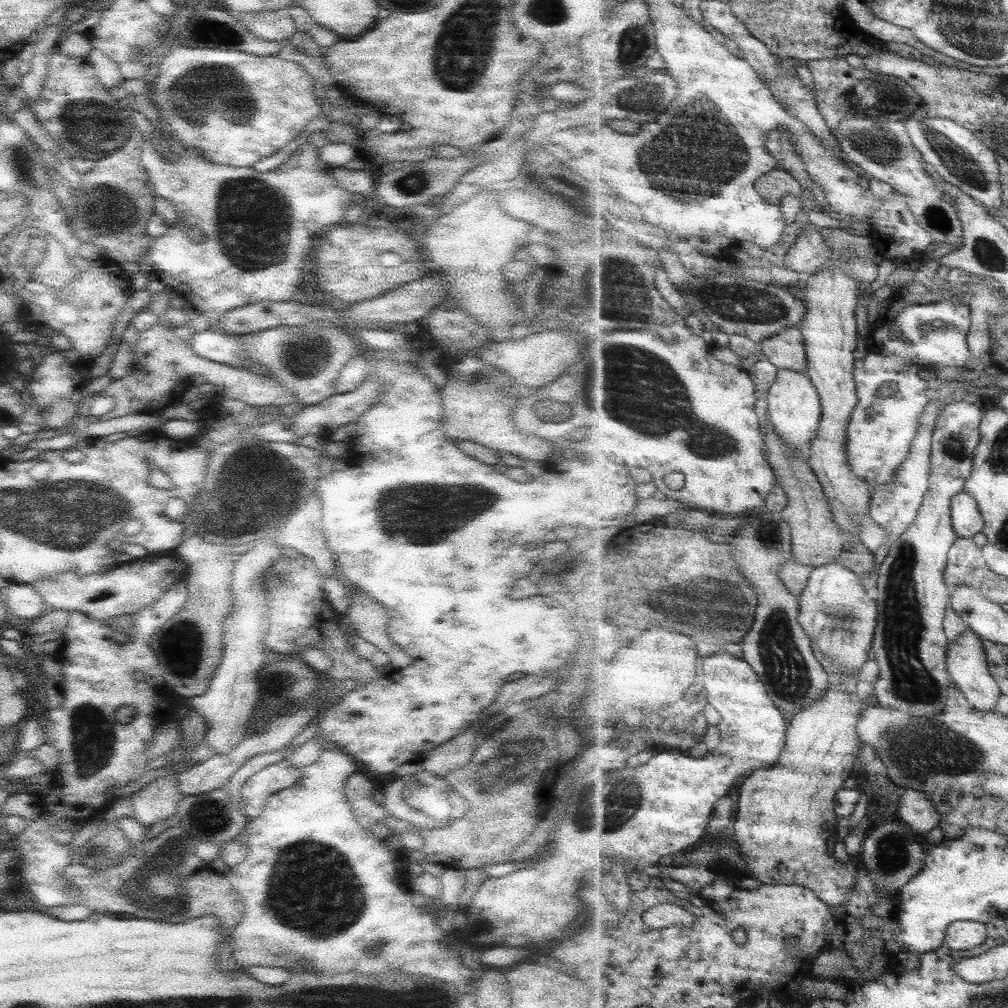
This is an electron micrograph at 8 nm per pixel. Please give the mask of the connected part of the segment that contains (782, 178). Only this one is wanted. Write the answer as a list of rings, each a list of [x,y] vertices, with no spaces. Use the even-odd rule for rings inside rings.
[[[781,168],[765,174],[757,182],[758,190],[769,200],[770,203],[782,207],[783,198],[786,195],[799,196],[805,200],[803,184],[788,171]]]

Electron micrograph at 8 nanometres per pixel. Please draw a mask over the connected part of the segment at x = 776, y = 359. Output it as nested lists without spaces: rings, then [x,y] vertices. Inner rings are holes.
[[[800,327],[784,329],[760,346],[762,354],[778,368],[808,372],[807,343]]]

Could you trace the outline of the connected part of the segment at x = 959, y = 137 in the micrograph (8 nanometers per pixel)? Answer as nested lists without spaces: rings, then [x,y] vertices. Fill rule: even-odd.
[[[927,116],[921,120],[910,117],[905,123],[908,134],[916,148],[923,154],[930,173],[938,173],[944,180],[976,198],[978,203],[991,212],[1004,207],[1002,171],[997,152],[982,142],[977,133],[946,117]]]

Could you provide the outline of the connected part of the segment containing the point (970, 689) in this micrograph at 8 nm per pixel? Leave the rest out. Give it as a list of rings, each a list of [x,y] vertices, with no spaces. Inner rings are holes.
[[[970,629],[953,643],[951,642],[948,671],[952,675],[952,681],[967,694],[968,700],[978,710],[991,711],[995,709],[996,703],[1003,695],[1003,690],[1000,683],[996,681],[996,676],[992,675],[987,648],[980,634]]]

